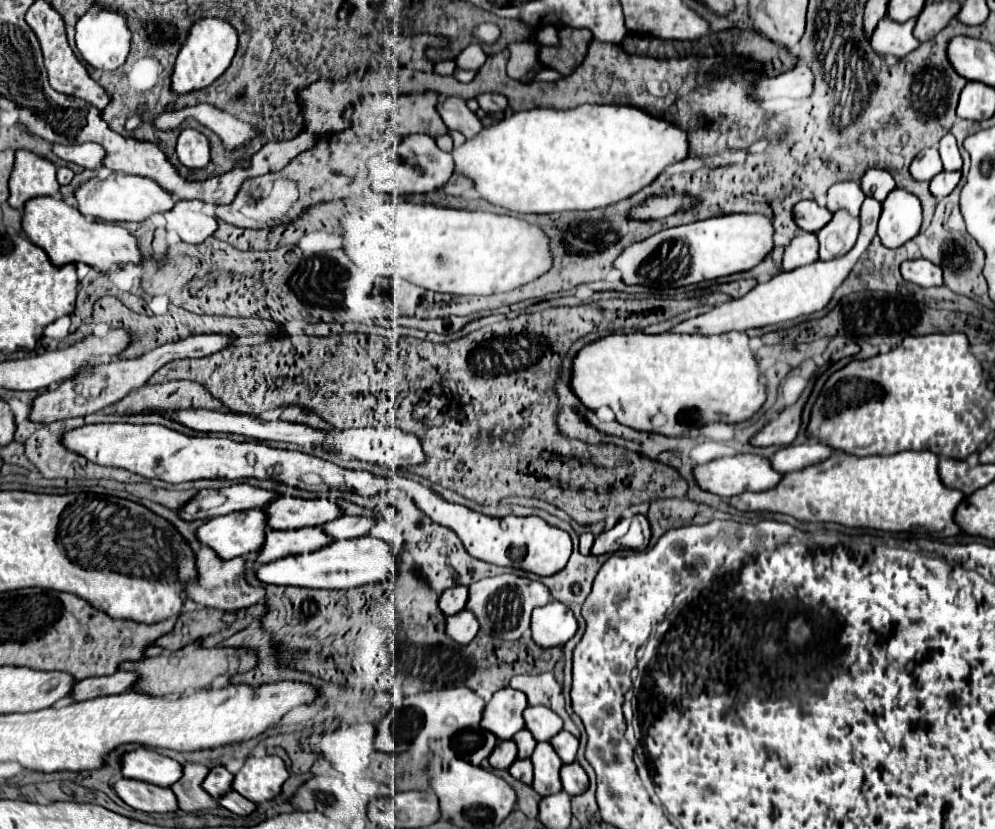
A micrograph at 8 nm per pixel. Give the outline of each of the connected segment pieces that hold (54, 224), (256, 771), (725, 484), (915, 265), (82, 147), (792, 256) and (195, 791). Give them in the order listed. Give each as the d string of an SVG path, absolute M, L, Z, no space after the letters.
M33 198L25 204L23 210L23 232L31 238L33 244L43 248L49 260L55 266L77 264L83 262L103 274L109 272L111 266L123 268L125 264L141 264L145 260L137 238L119 224L101 222L101 220L87 220L77 208L69 206L59 198Z
M249 756L243 768L235 774L231 788L247 800L261 804L275 798L287 778L289 772L279 756Z
M737 454L737 456L725 456L725 458L717 458L713 462L695 466L693 468L693 478L695 478L695 482L697 482L697 486L701 490L717 494L721 498L731 498L731 496L737 496L737 494L741 494L745 490L749 490L749 492L761 492L765 488L773 488L775 484L779 484L781 474L775 472L771 468L771 462L765 460L765 458L761 458L761 456L755 456L755 454Z
M919 258L919 260L907 260L901 264L901 274L907 282L913 282L921 288L933 288L943 286L943 272L933 262Z
M55 144L53 152L61 160L73 162L83 168L101 168L101 160L105 156L105 152L99 144L71 144L71 146Z
M799 232L789 248L785 250L783 254L783 270L793 270L793 268L799 268L799 266L805 266L805 264L811 264L811 262L817 262L819 256L819 244L817 244L817 236L811 234L811 232Z
M197 762L183 764L183 776L177 784L171 784L173 794L177 796L177 804L183 812L199 812L215 806L215 800L201 790L203 778L209 774L209 768Z

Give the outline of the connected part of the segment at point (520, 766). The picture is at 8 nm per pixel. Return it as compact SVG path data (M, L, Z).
M515 760L515 764L509 768L509 774L525 784L533 782L533 768L531 768L531 760Z

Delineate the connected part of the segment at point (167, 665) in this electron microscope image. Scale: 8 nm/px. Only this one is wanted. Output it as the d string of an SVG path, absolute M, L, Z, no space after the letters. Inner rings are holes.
M191 644L183 650L171 652L171 654L161 654L155 658L141 658L137 662L127 660L119 664L119 670L129 670L129 672L137 672L139 680L133 686L133 690L141 690L145 694L151 696L171 696L171 694L185 694L185 692L193 692L199 688L207 688L211 686L217 678L225 680L225 678L233 678L237 674L245 674L249 670L253 670L257 666L257 656L253 650L245 650L245 648L201 648L197 644Z

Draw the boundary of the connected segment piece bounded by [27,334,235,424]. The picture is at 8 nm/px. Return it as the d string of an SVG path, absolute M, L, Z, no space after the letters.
M203 334L203 336L189 336L181 342L175 344L165 344L159 346L155 350L145 352L139 358L133 360L113 360L109 364L101 364L97 368L93 368L91 372L81 372L77 378L67 380L65 384L51 388L43 394L39 394L29 410L29 420L31 422L41 422L41 424L51 424L55 420L67 420L73 416L87 416L93 412L103 410L105 406L111 406L119 400L123 400L131 390L145 386L145 382L151 378L151 374L155 374L163 364L177 360L177 358L203 358L203 356L211 356L215 352L221 352L229 346L235 344L235 336L229 334Z

